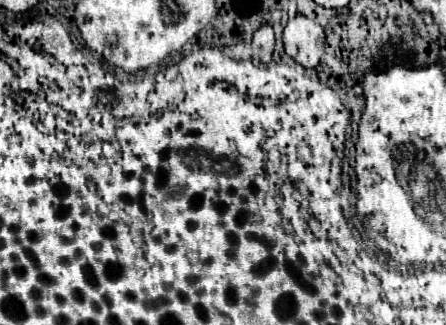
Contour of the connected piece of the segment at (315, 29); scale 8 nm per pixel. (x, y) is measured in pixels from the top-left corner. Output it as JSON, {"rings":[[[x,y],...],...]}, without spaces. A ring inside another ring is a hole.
{"rings":[[[294,16],[284,26],[284,50],[304,68],[316,68],[322,58],[324,32],[322,26],[308,16]]]}

